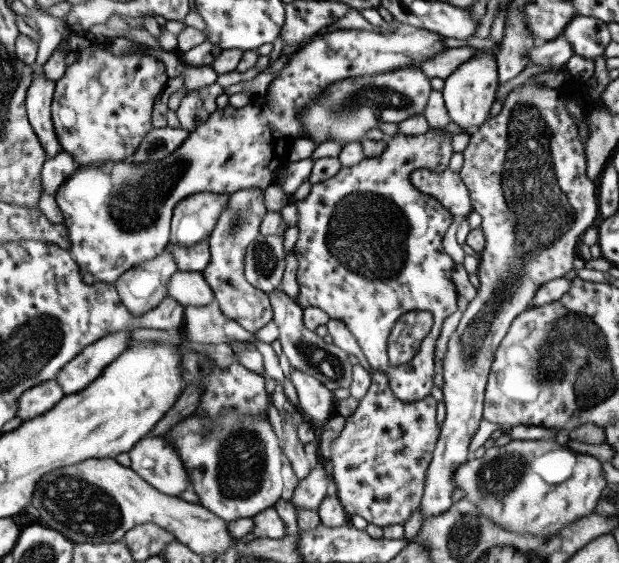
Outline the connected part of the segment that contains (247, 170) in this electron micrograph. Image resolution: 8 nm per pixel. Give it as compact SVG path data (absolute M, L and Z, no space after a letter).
M399 22L393 30L381 27L379 32L328 29L327 32L317 33L309 44L287 57L279 75L270 80L269 95L255 95L241 108L229 104L221 109L217 107L205 122L199 123L183 143L163 159L143 163L127 163L125 159L114 163L105 161L96 165L78 166L53 196L63 218L61 224L67 228L70 257L79 269L89 272L95 281L114 284L117 277L125 271L143 261L150 261L164 250L169 240L172 208L186 196L201 192L229 195L246 189L263 190L272 183L274 170L284 165L284 147L305 136L299 114L305 112L309 102L313 102L313 98L317 98L317 94L321 94L327 86L345 78L385 74L405 66L419 69L421 62L434 58L447 49L444 39L440 34Z

